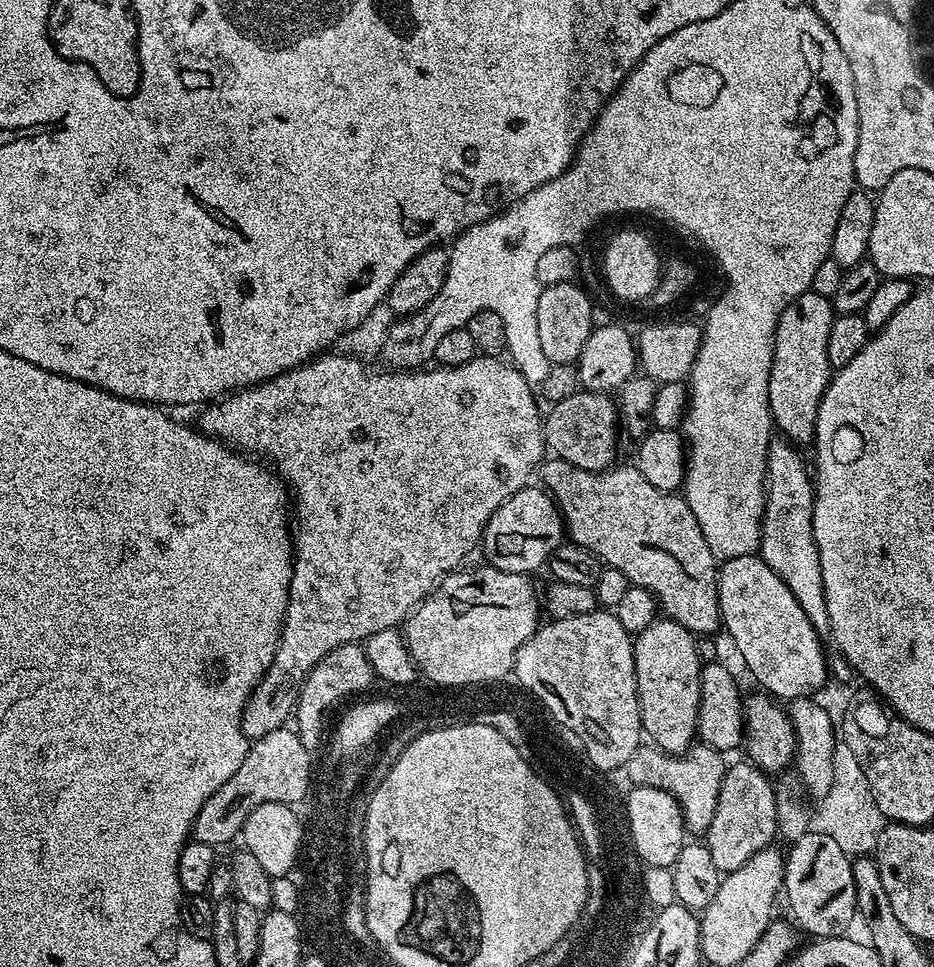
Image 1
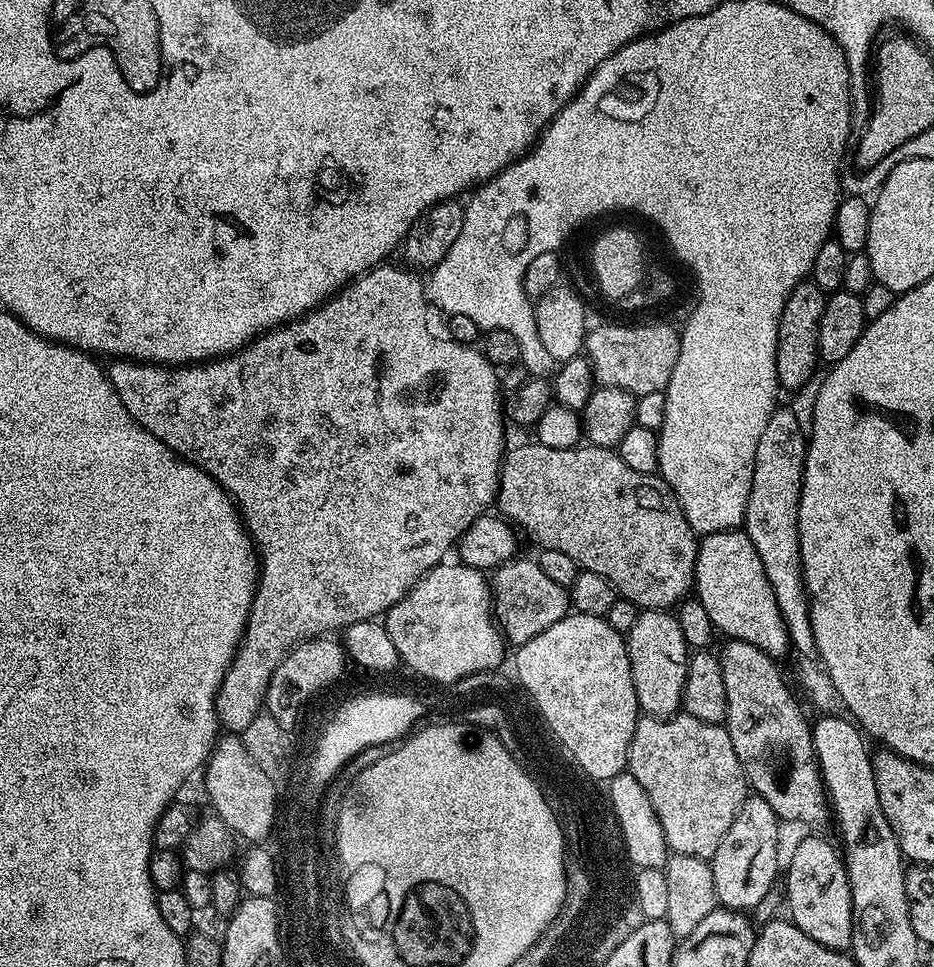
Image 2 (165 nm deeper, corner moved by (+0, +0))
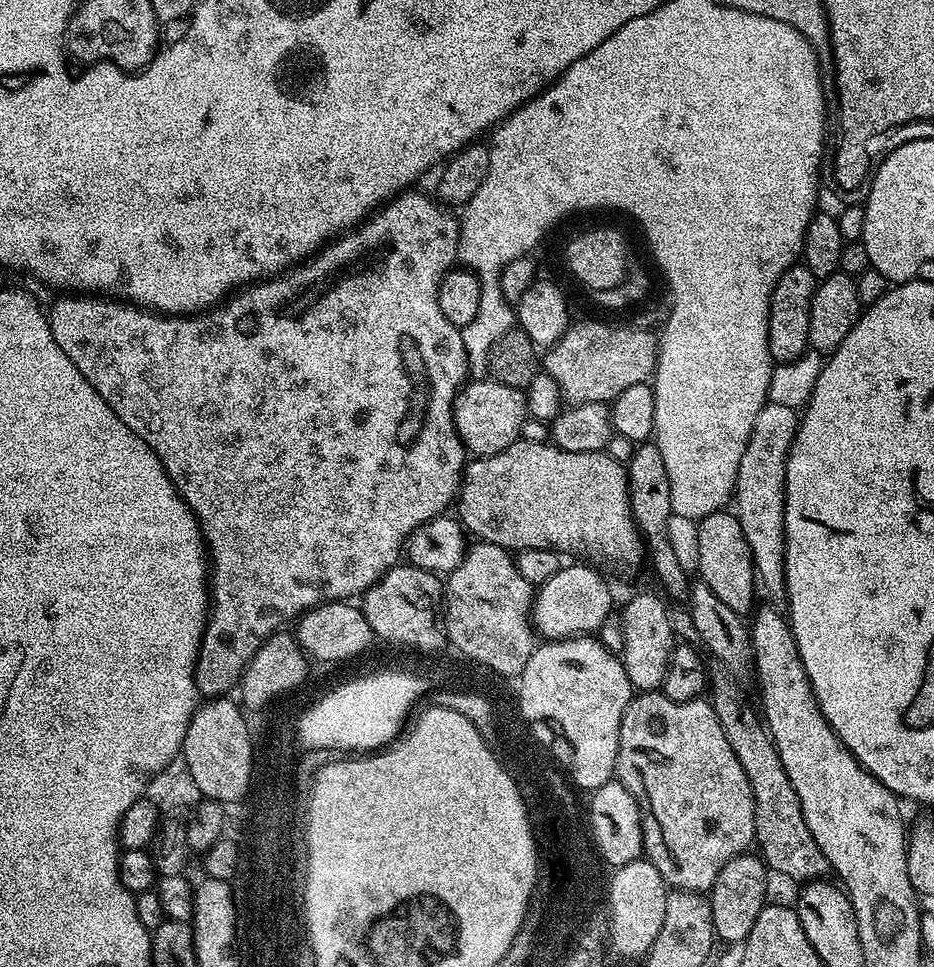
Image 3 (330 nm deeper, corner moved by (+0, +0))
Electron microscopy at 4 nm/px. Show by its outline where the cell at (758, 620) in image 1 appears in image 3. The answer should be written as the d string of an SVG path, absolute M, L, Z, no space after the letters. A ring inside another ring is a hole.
M721 510L704 516L695 528L696 564L700 567L699 579L706 586L710 586L710 590L714 590L714 594L718 594L718 598L722 598L726 606L730 606L730 610L734 610L742 618L747 617L757 603L755 600L758 581L756 568L752 564L750 546L746 542L746 534L742 534L742 526L735 511Z

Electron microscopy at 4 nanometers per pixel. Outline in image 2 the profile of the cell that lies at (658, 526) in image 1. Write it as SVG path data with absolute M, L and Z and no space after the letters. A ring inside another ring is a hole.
M538 442L531 443L520 444L513 452L511 449L501 463L500 485L496 491L495 507L503 519L519 529L523 535L525 532L536 543L535 547L537 549L562 550L562 554L567 554L570 558L574 558L574 562L580 565L583 571L602 574L602 578L610 581L623 599L635 604L641 610L671 609L693 591L696 578L696 545L698 536L697 533L692 531L690 522L686 522L686 518L682 514L682 506L676 501L672 488L664 481L663 476L651 472L638 474L638 470L630 470L630 466L626 466L626 462L622 462L619 451L610 448L595 448L592 444L585 443L583 446L575 448L554 450L554 446L542 446Z

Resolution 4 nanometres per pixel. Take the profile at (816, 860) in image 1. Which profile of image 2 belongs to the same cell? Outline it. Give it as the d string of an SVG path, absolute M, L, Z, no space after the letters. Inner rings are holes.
M820 834L808 835L799 843L786 869L786 908L792 923L797 924L814 942L827 948L848 950L852 947L852 891L848 870L837 845L823 840Z

